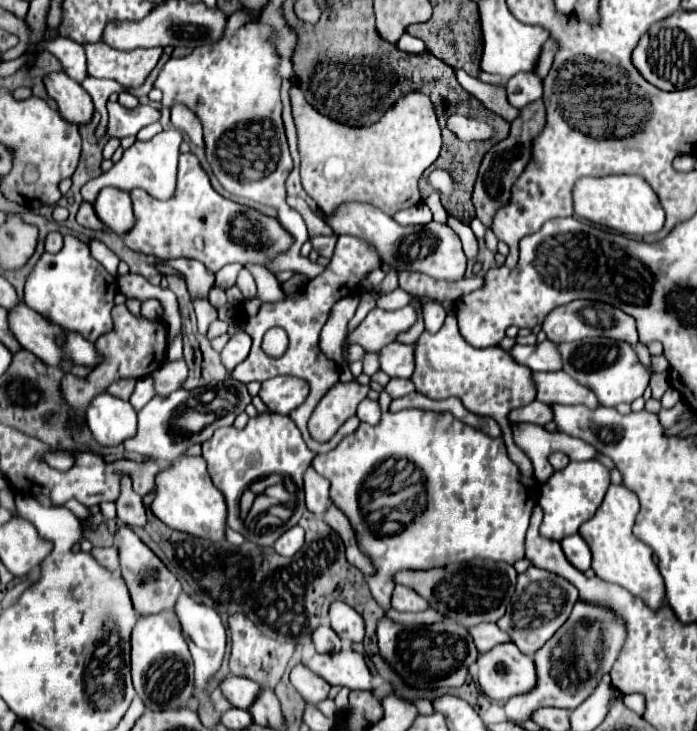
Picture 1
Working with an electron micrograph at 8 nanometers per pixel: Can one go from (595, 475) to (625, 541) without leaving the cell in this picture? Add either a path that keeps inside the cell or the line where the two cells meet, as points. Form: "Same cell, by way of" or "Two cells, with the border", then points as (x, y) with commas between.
Two cells, with the border (578, 533), (579, 528), (595, 515), (597, 508), (602, 504), (610, 483)

